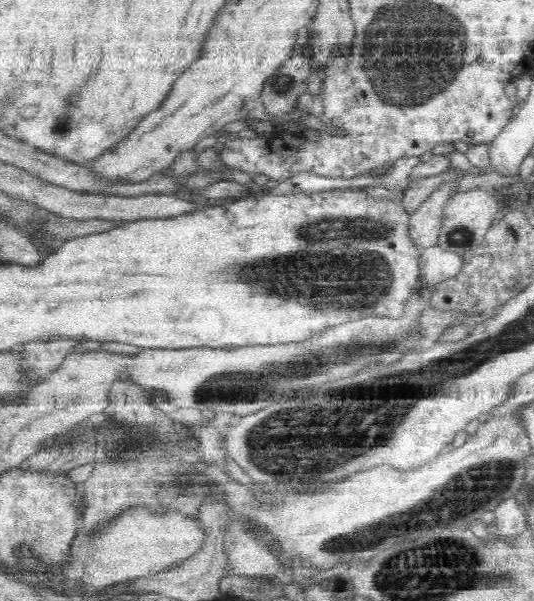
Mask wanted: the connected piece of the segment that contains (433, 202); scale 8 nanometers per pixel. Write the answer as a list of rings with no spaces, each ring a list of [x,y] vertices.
[[[456,181],[441,185],[427,201],[424,201],[408,219],[406,238],[416,251],[426,250],[436,245],[442,223],[443,204],[453,195]]]

